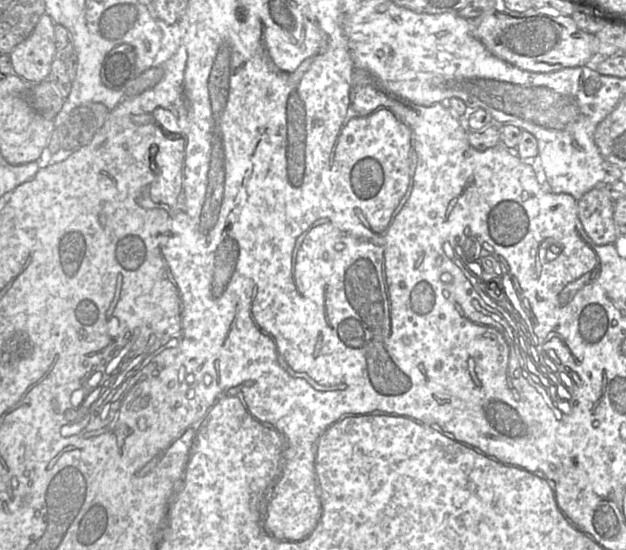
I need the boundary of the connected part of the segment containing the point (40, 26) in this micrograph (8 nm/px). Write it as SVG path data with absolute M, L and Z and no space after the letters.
M44 13L32 33L9 54L14 73L30 84L47 80L57 52L55 23Z

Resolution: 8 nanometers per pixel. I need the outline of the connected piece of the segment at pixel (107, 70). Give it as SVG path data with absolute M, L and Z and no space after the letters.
M130 44L114 47L103 60L102 83L113 90L124 91L139 74L136 73L136 52Z

